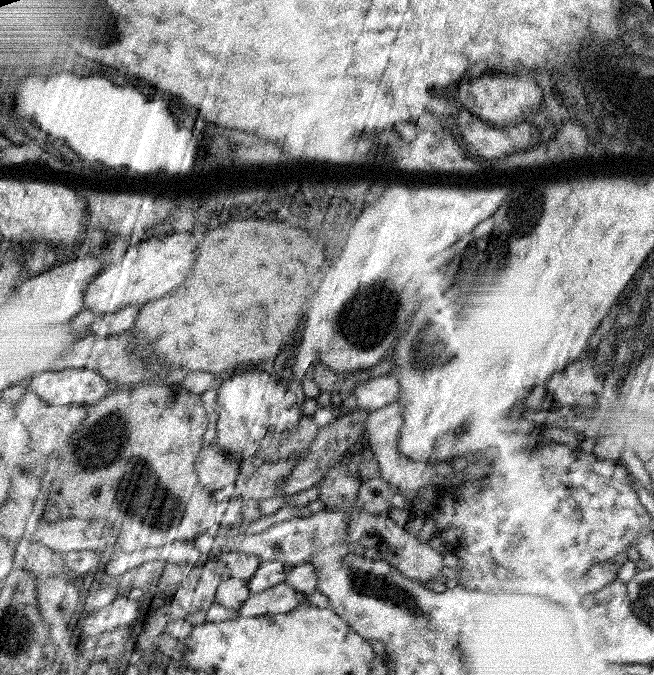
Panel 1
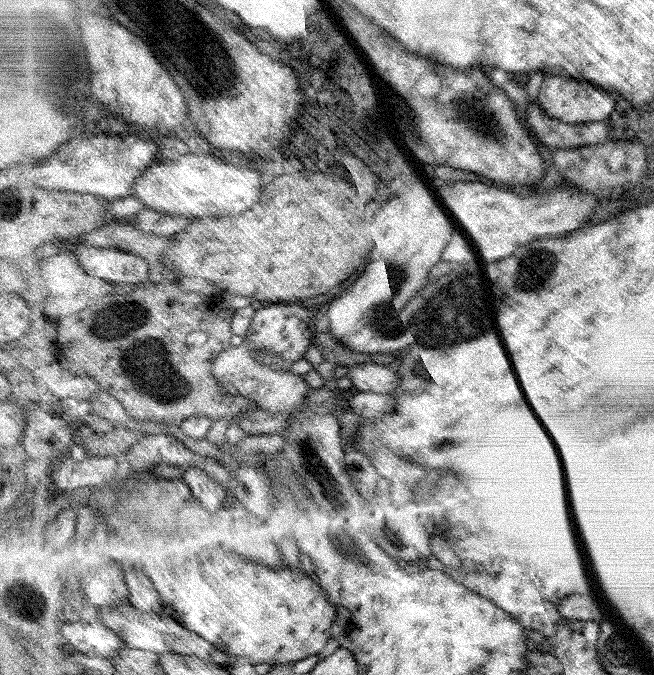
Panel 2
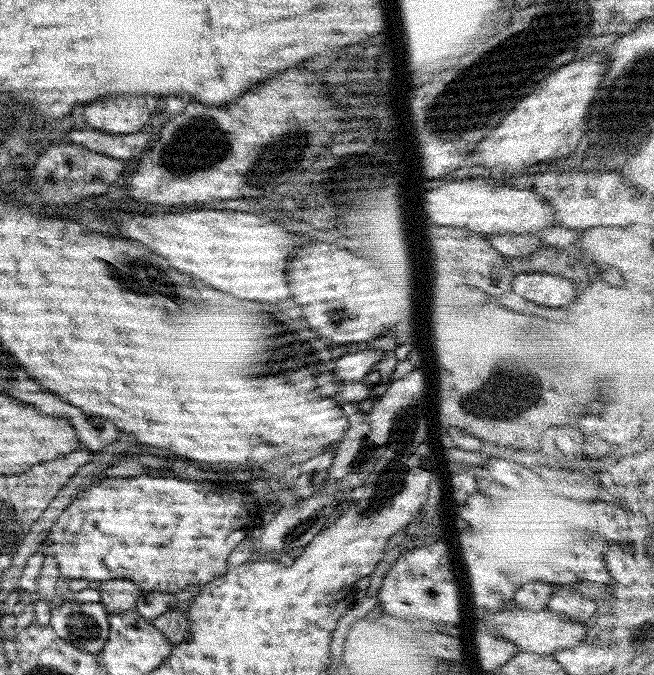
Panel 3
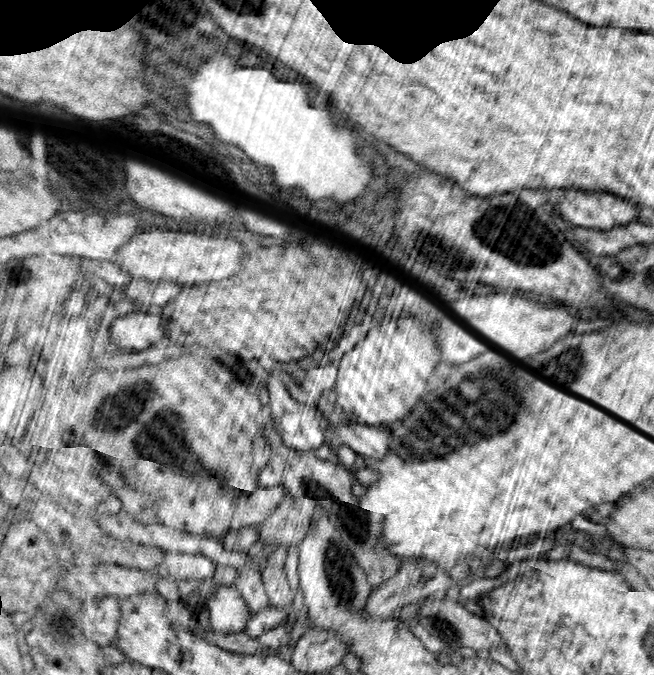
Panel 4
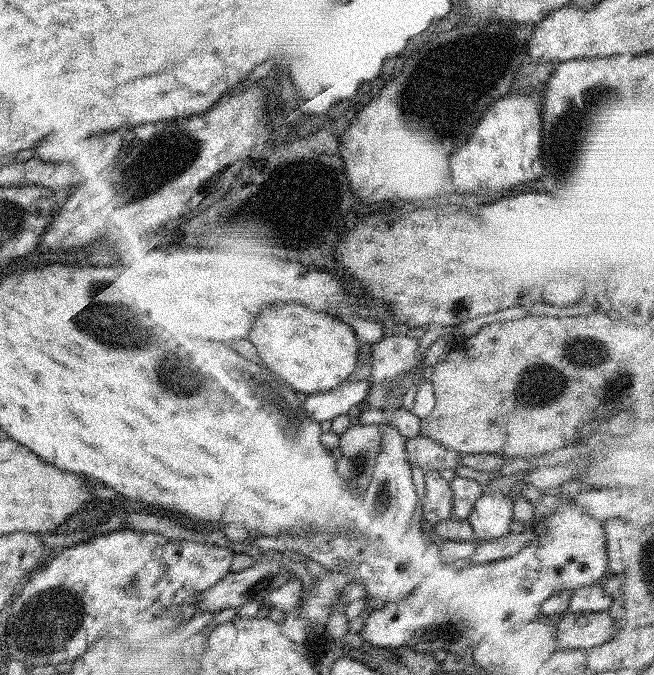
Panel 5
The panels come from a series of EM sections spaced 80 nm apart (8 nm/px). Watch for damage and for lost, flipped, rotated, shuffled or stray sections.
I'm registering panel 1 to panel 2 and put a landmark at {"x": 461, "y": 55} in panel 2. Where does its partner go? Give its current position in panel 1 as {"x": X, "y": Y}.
{"x": 377, "y": 126}

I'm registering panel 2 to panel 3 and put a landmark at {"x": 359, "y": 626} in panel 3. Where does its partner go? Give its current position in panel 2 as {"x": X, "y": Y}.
{"x": 343, "y": 653}

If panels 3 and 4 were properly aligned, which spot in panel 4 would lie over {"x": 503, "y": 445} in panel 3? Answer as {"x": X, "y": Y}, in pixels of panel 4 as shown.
{"x": 207, "y": 536}

